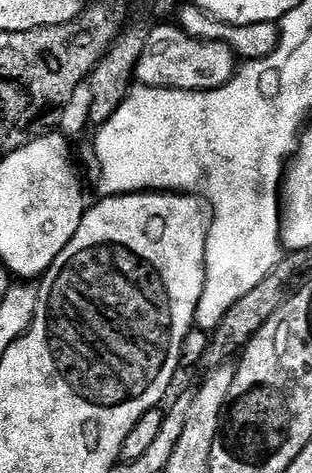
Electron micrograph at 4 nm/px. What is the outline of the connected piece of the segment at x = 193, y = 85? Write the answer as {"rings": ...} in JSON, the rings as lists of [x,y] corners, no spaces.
{"rings":[[[180,26],[157,27],[147,34],[143,57],[139,57],[135,79],[143,87],[162,87],[176,91],[213,91],[231,81],[237,73],[239,60],[227,45],[219,41],[196,39]]]}

